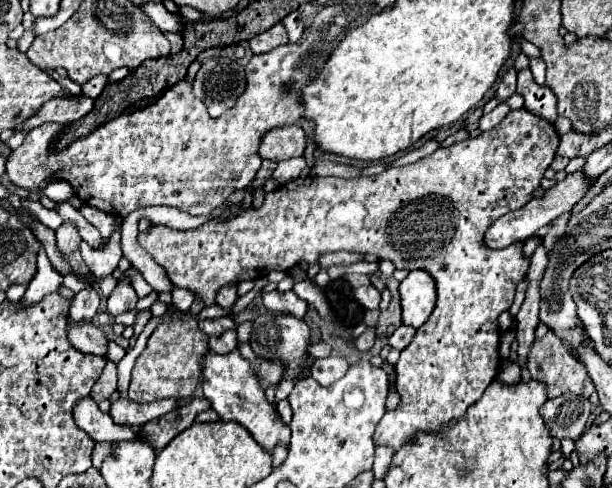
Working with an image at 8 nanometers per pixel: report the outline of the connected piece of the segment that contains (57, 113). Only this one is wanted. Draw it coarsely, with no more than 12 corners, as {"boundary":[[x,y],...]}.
{"boundary":[[90,97],[46,101],[16,131],[72,123],[88,115]]}

